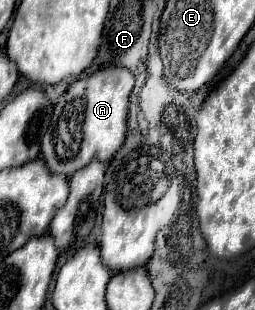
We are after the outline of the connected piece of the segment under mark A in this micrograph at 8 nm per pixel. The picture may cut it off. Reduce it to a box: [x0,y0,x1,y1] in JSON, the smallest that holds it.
[42,66,134,174]

